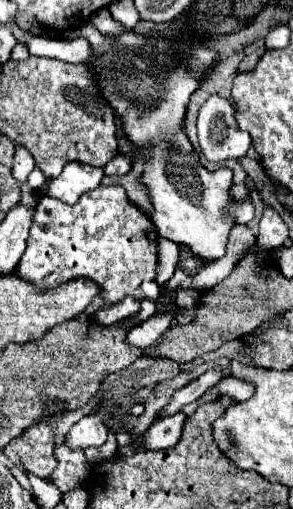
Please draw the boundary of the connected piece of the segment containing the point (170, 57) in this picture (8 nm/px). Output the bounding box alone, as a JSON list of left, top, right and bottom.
[77,21,237,263]

